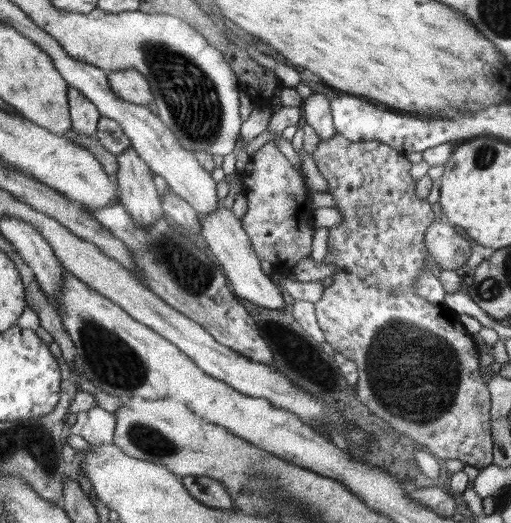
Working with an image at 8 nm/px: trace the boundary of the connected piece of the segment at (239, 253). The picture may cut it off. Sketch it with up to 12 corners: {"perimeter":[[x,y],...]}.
{"perimeter":[[223,204],[201,216],[201,236],[233,293],[287,307],[263,273],[240,219]]}

